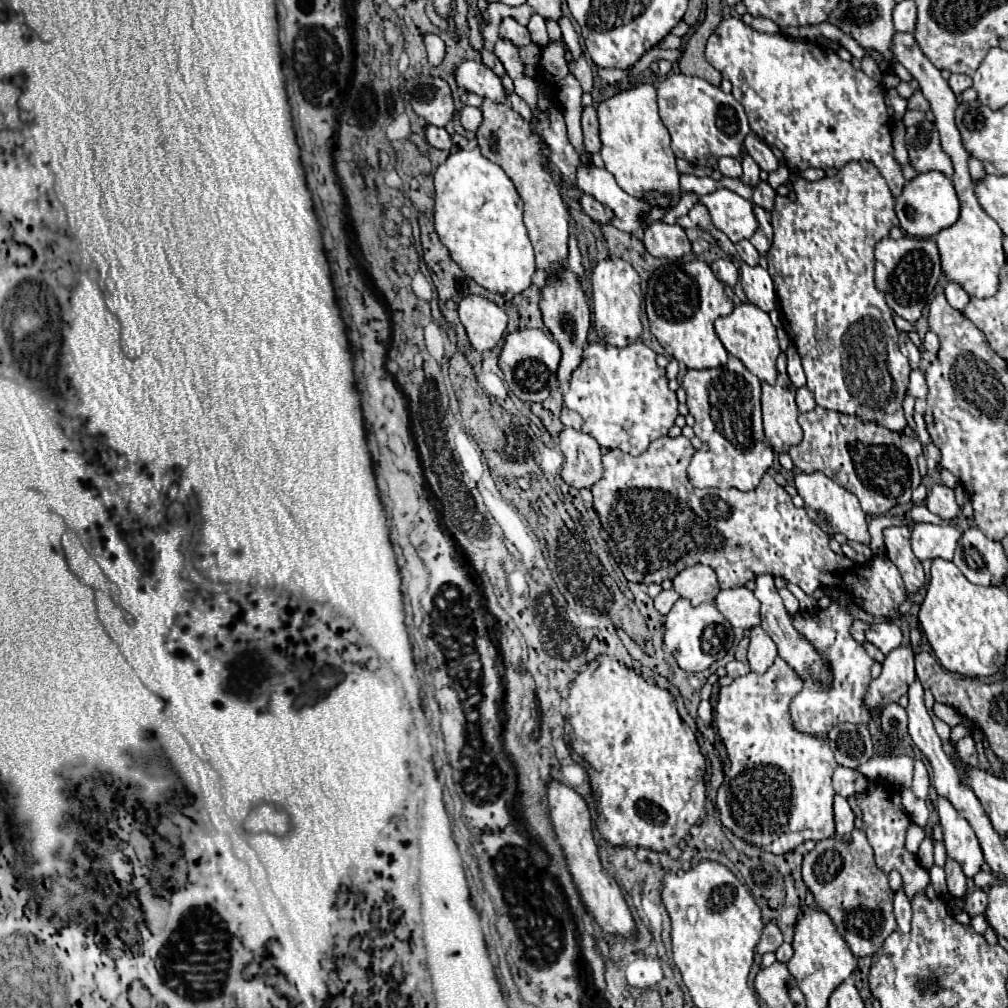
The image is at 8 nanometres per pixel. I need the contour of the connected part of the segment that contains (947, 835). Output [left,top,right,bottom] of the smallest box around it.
[938,798,984,878]

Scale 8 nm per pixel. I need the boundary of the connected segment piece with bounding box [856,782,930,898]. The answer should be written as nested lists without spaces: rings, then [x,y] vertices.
[[[876,782],[870,790],[864,790],[860,794],[856,794],[856,802],[862,810],[862,820],[864,820],[864,834],[870,842],[870,846],[874,848],[874,858],[876,858],[876,866],[882,872],[892,872],[898,870],[902,874],[904,880],[904,892],[908,898],[926,892],[928,884],[930,884],[930,874],[926,868],[922,868],[918,864],[918,860],[914,858],[914,854],[910,854],[904,846],[906,840],[906,830],[912,824],[908,812],[902,806],[902,794],[898,788],[888,786],[886,782]]]

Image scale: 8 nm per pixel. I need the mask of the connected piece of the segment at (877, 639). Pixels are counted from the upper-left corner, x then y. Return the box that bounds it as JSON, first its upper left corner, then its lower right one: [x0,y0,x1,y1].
[866,622,902,652]

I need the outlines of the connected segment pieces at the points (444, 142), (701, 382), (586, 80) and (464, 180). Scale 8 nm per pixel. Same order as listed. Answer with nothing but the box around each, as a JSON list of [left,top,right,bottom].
[[426,126,452,150],[682,356,774,490],[568,55,593,93],[434,148,536,296]]

